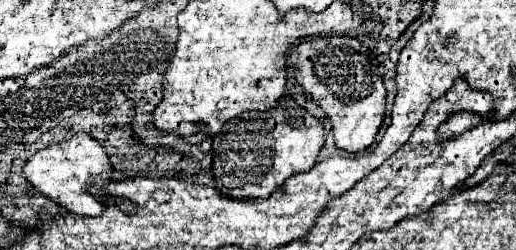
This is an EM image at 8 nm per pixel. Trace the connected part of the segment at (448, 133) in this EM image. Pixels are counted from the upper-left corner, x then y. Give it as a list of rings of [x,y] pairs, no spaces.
[[[451,113],[447,117],[447,121],[441,123],[441,127],[437,129],[437,135],[441,139],[449,139],[449,137],[457,137],[469,129],[473,129],[475,125],[479,125],[481,121],[485,121],[485,117],[475,115],[475,113]]]

